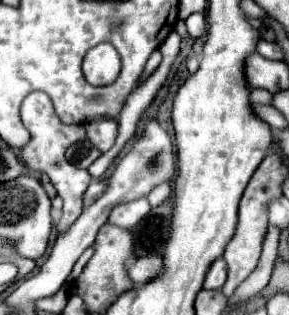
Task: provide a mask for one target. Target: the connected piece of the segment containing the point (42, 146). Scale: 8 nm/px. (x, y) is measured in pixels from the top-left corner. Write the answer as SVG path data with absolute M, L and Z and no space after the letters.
M32 92L24 98L22 102L22 122L24 126L30 130L32 138L30 142L20 150L20 160L32 168L32 170L38 170L38 172L48 174L54 188L58 190L58 196L64 200L64 208L62 208L62 216L56 224L58 228L58 234L64 234L74 222L76 218L82 214L82 200L84 200L84 192L92 180L92 176L88 174L88 170L80 170L80 168L74 168L72 164L68 164L68 160L65 158L66 148L72 144L72 142L78 142L82 138L86 138L86 132L84 132L84 126L68 126L68 124L62 124L60 118L56 116L54 108L52 108L52 100L44 94L44 92Z

